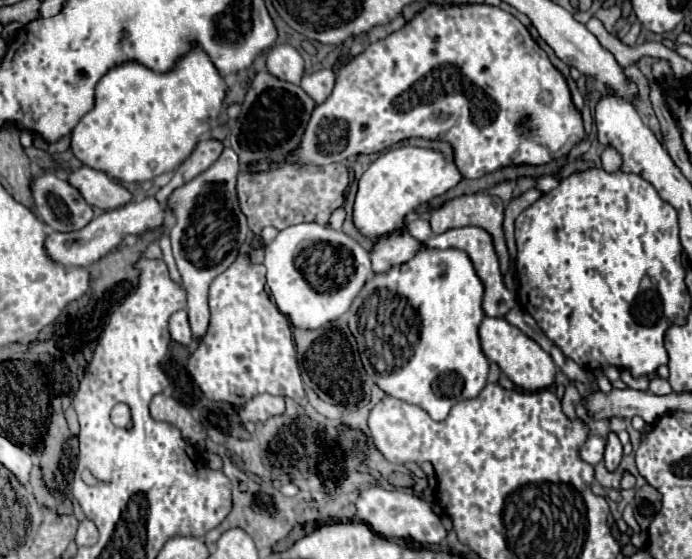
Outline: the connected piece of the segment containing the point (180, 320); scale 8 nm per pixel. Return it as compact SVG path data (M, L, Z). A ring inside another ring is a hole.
M176 311L172 317L170 317L170 323L168 323L168 329L170 329L170 337L182 345L192 345L194 337L192 337L192 331L190 331L190 325L188 325L188 315L186 311Z

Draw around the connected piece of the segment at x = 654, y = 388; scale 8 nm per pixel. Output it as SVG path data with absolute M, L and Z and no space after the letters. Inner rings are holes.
M654 375L654 377L650 379L650 391L652 391L654 395L668 395L668 393L672 391L672 387L670 387L668 379L662 379L662 377Z

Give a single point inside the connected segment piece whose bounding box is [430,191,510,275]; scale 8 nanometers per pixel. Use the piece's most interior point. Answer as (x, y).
(487, 211)

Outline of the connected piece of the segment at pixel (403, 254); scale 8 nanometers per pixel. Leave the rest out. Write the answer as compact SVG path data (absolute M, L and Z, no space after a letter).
M406 231L382 235L372 249L372 271L386 273L394 265L402 265L420 251L420 243Z

